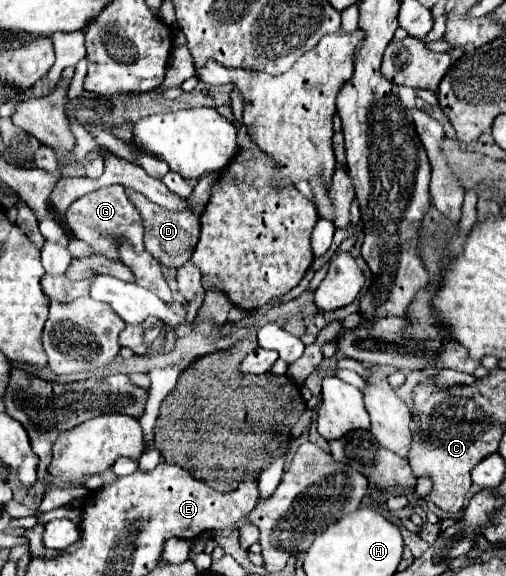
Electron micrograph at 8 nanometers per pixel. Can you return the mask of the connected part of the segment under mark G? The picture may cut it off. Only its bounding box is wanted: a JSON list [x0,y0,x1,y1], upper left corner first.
[67,185,143,259]

